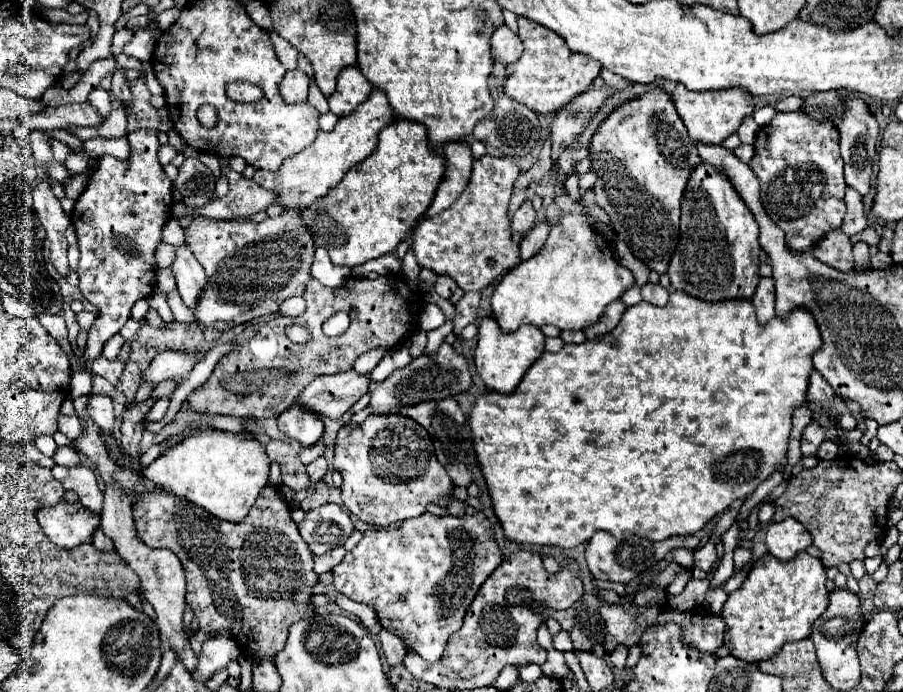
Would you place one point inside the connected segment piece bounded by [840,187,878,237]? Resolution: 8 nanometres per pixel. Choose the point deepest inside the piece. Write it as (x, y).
(855, 221)

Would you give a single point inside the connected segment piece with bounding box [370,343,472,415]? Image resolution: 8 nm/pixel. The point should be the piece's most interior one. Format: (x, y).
(444, 373)

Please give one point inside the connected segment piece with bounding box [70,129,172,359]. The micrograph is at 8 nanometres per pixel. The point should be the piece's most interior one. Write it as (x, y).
(119, 218)

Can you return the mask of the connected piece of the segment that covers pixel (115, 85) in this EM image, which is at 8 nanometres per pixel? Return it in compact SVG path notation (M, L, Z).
M118 67L118 69L112 73L112 93L122 99L124 107L128 107L132 95L130 95L128 81L126 81L126 77L124 77L124 69L122 69L122 67Z

